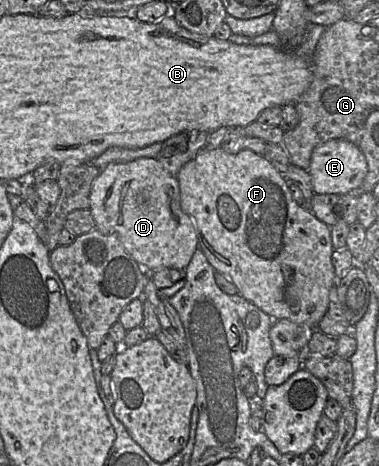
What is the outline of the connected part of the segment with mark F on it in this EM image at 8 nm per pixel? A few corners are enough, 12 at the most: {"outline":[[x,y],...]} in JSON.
{"outline":[[250,149],[176,177],[198,247],[274,321],[317,329],[331,227]]}

